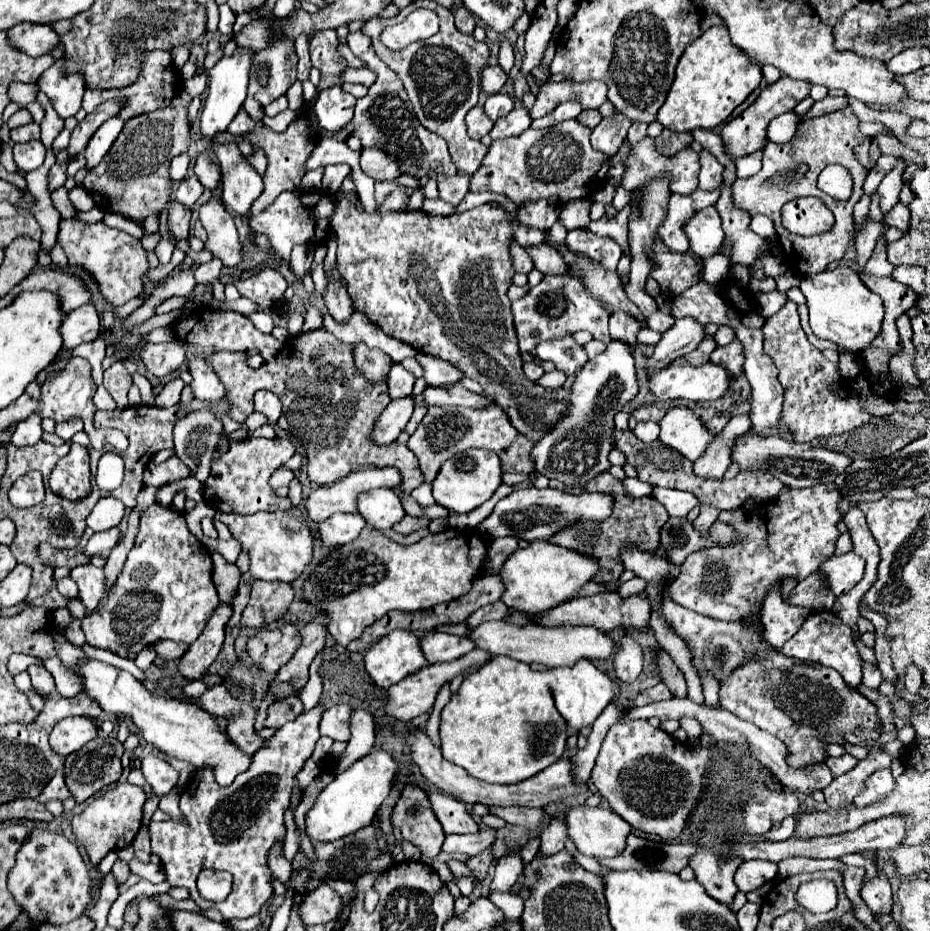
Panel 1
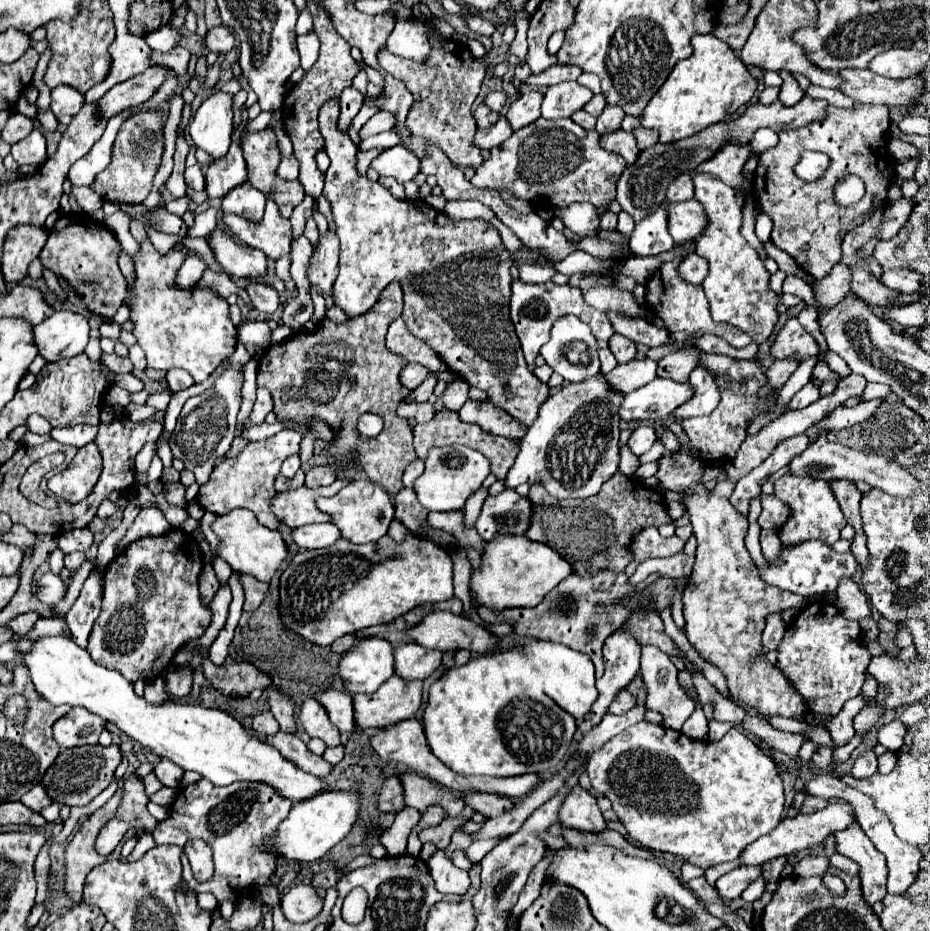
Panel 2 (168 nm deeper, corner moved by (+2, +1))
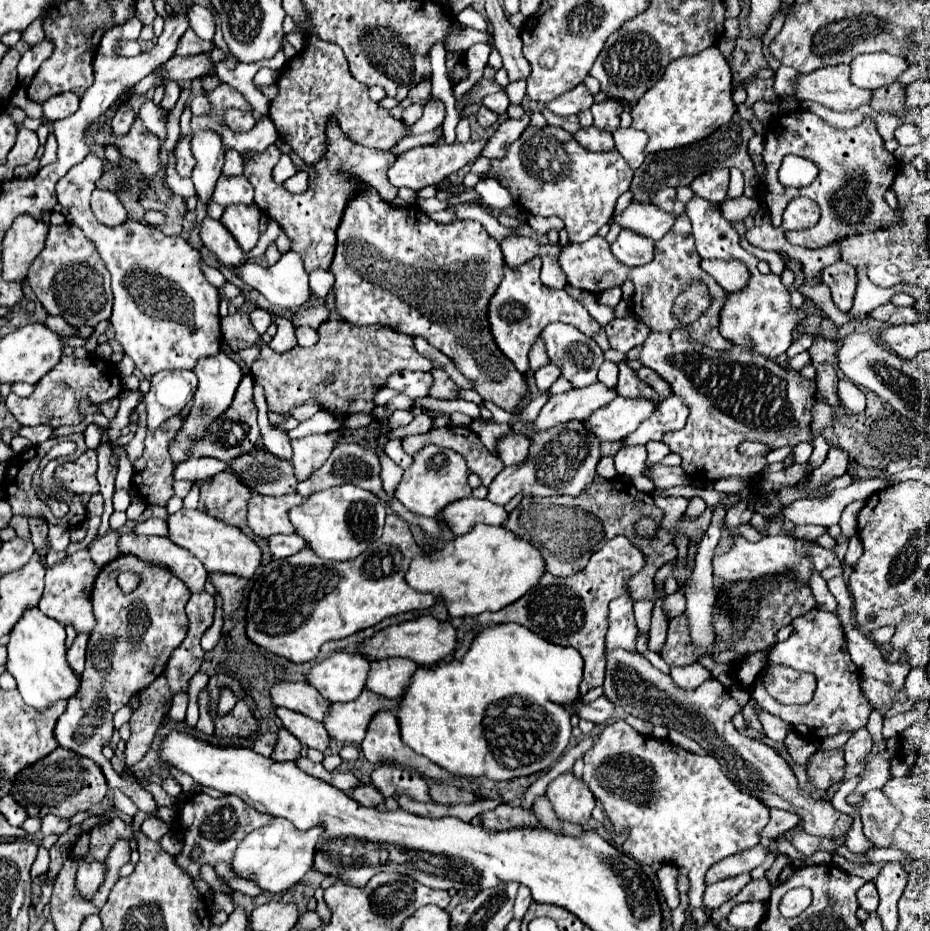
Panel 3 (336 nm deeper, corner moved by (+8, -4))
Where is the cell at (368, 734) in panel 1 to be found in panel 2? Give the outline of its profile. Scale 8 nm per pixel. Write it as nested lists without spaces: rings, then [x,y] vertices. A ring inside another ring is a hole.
[[[328,689],[328,691],[318,695],[318,701],[328,709],[330,721],[342,733],[354,731],[354,705],[352,705],[352,697],[350,695],[342,693],[342,691]]]

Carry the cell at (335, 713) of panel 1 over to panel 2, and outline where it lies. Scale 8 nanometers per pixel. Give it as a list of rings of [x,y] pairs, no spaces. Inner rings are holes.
[[[314,697],[306,699],[302,703],[302,711],[300,711],[300,719],[302,719],[302,725],[306,729],[306,733],[310,737],[318,737],[322,739],[328,747],[336,747],[340,745],[340,731],[338,727],[334,727],[326,715],[326,709],[316,703]]]

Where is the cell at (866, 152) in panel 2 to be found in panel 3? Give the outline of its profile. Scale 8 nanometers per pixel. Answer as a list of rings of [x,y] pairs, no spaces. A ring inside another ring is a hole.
[[[808,110],[782,112],[774,116],[766,126],[762,156],[768,170],[762,196],[770,210],[772,226],[778,226],[782,222],[782,212],[792,198],[806,196],[820,206],[820,220],[816,226],[800,232],[786,232],[786,238],[792,244],[816,250],[852,234],[864,234],[866,230],[874,232],[884,226],[894,226],[902,222],[902,216],[894,212],[884,200],[884,192],[892,186],[900,164],[894,158],[894,154],[884,148],[884,140],[880,138],[874,122],[870,120],[864,120],[862,124],[850,130],[838,130],[824,124],[824,120],[820,120],[816,114]],[[788,154],[808,158],[818,166],[818,176],[810,186],[788,188],[778,182],[778,166],[782,164],[782,158]],[[826,178],[836,180],[828,184]]]

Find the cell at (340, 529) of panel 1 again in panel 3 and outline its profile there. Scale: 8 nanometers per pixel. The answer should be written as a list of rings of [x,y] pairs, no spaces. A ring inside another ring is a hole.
[[[282,534],[268,536],[266,542],[268,542],[270,556],[274,560],[276,558],[288,558],[288,556],[300,552],[302,548],[306,548],[306,542],[300,536],[296,536],[296,534],[290,534],[290,536],[282,536]]]

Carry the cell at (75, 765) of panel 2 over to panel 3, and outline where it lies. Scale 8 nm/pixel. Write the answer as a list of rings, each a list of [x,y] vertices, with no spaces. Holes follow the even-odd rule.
[[[56,748],[52,754],[44,756],[44,760],[36,760],[36,764],[24,768],[24,772],[16,776],[10,796],[14,796],[16,802],[26,808],[28,816],[42,818],[46,814],[54,814],[60,818],[72,818],[82,810],[92,810],[106,796],[106,790],[108,784],[96,762],[72,750]]]

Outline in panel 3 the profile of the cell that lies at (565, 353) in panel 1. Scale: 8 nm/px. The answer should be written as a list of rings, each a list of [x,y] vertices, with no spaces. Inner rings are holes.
[[[562,322],[546,326],[542,336],[550,360],[562,368],[562,376],[566,376],[572,386],[584,388],[598,382],[596,374],[604,362],[604,350],[590,336]]]

